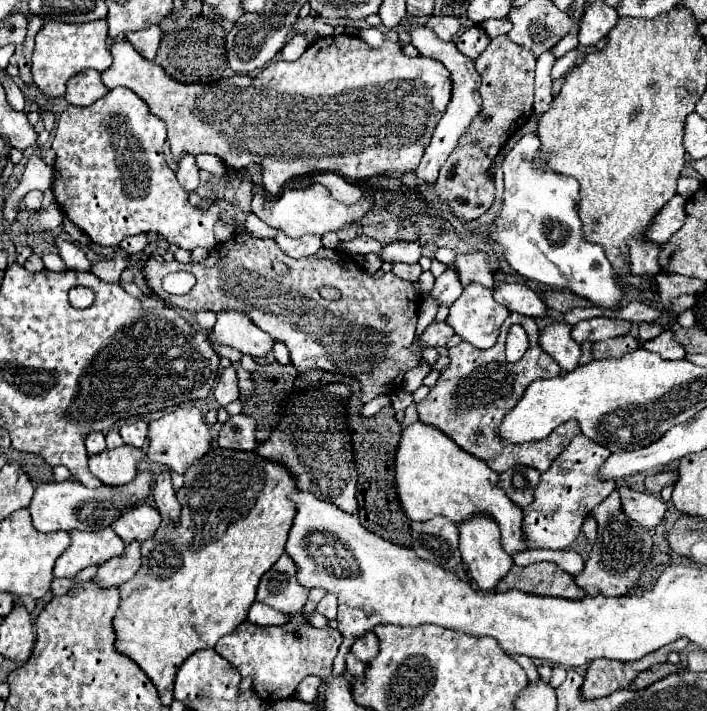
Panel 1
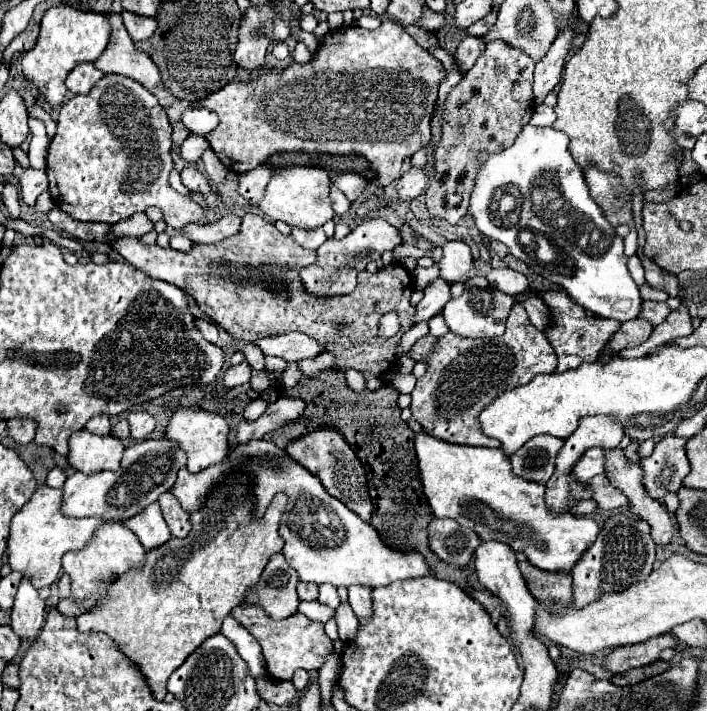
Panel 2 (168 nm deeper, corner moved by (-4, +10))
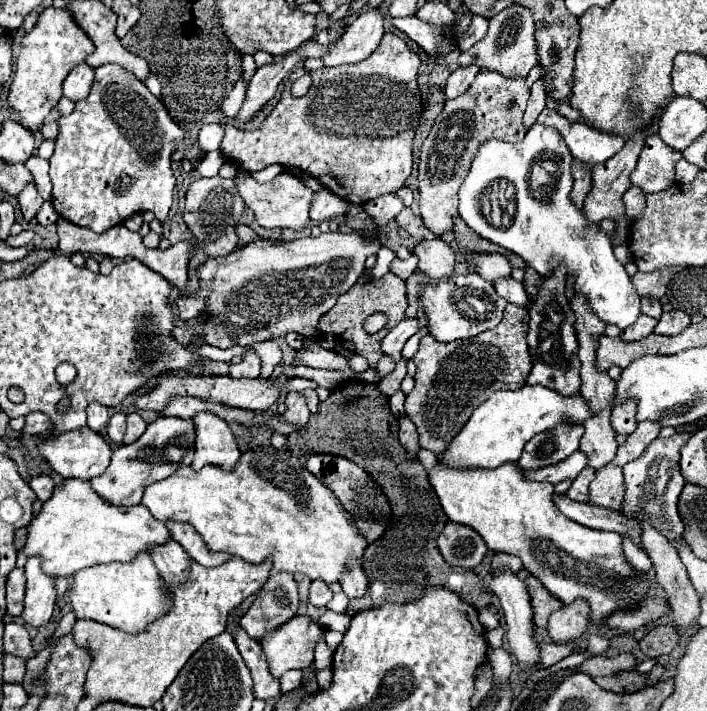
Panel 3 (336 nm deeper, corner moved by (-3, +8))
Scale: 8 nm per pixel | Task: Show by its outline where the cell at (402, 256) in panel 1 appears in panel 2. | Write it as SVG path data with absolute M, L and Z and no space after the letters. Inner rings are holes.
M375 218L375 220L363 220L359 226L351 230L345 238L327 238L323 246L317 248L317 260L309 266L299 268L299 280L303 290L307 290L313 296L343 296L351 294L357 286L355 278L371 260L379 260L385 250L393 250L403 244L403 238L395 226L391 226L387 220Z

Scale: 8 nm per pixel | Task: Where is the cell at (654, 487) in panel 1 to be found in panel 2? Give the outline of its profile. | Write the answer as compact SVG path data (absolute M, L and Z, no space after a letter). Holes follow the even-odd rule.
M667 436L655 444L651 456L641 458L643 486L653 500L663 502L669 492L677 492L683 486L683 478L689 474L685 442L685 438Z

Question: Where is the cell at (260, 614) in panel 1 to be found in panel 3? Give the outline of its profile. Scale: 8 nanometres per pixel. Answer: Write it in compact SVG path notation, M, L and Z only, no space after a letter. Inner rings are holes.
M326 610L320 618L318 618L318 626L328 628L328 630L338 630L338 632L346 632L350 626L350 616L348 614L336 614Z

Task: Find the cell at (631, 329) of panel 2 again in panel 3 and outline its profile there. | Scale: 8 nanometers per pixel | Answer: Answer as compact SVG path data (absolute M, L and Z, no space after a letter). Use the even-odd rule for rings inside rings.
M640 316L632 326L628 326L626 330L622 330L620 338L626 340L626 342L634 342L634 340L640 340L648 334L654 332L654 326L656 326L656 320L650 318L650 316Z

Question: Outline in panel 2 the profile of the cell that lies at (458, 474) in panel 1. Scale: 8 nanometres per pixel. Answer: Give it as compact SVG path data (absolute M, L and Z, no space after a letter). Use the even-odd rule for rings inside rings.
M421 432L415 436L415 450L423 490L433 514L437 518L453 518L461 526L475 530L483 542L505 542L515 552L523 552L541 570L571 574L573 566L597 540L599 526L595 520L569 512L551 512L545 504L545 484L515 476L509 458L499 448L447 444Z

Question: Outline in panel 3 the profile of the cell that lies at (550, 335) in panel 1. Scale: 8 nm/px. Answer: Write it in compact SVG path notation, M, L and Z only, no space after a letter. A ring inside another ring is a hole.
M510 278L510 280L498 280L494 286L496 286L496 292L498 292L502 298L506 298L508 302L518 304L518 306L522 306L522 308L528 308L528 302L530 302L528 292L526 292L526 288L524 288L520 282L516 282L514 278Z

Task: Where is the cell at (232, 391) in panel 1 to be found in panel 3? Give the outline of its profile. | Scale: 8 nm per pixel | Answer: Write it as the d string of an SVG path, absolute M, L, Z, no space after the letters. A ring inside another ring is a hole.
M246 352L242 356L240 364L232 364L230 366L230 376L234 380L250 380L250 378L258 378L260 374L260 358L254 352Z

